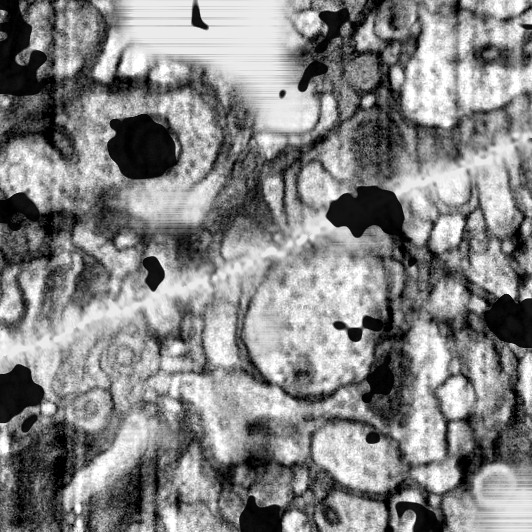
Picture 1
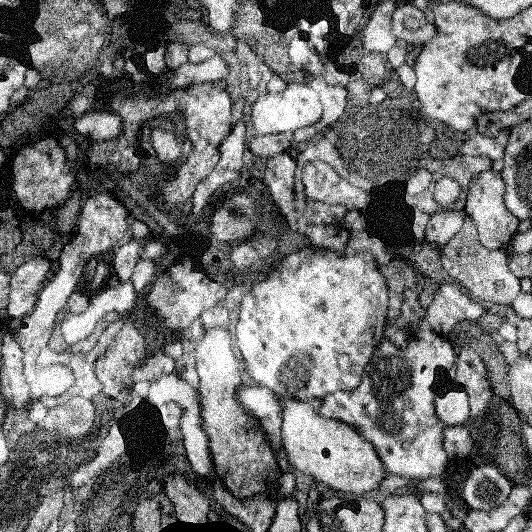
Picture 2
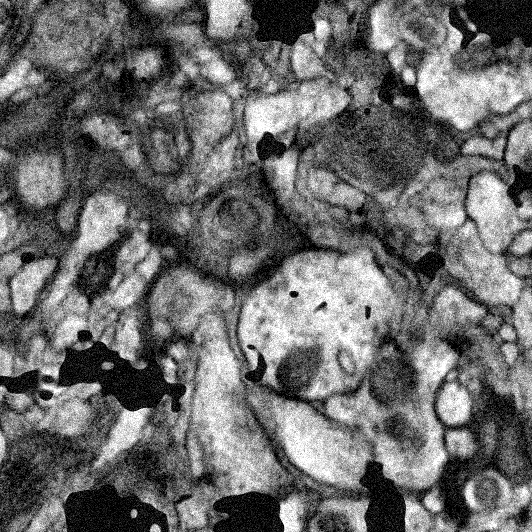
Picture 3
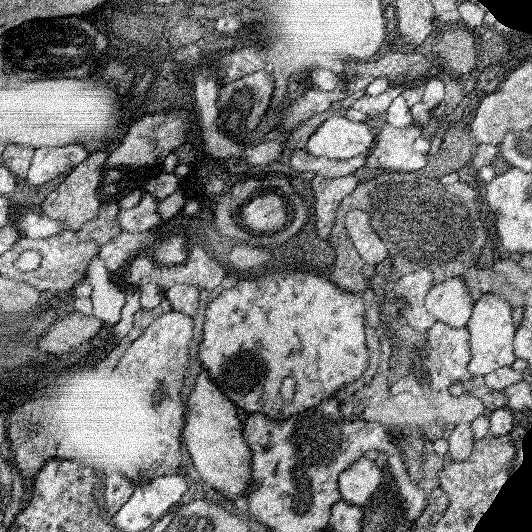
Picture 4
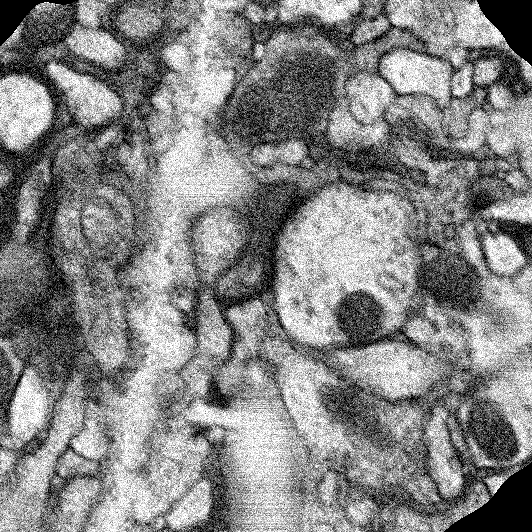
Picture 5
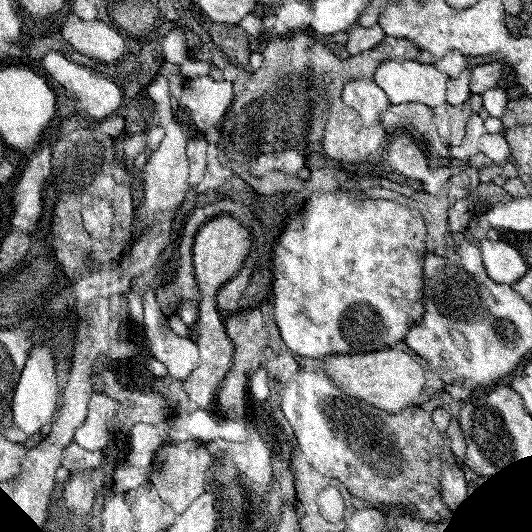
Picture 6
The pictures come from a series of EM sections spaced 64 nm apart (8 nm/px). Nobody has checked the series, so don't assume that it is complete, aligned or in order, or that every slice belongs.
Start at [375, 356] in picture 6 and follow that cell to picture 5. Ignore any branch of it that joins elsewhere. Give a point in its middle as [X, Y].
[396, 370]

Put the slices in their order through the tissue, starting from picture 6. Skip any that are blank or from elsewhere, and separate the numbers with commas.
6, 5, 4, 3, 2, 1

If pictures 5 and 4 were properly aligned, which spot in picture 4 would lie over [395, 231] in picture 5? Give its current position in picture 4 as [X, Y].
[338, 374]

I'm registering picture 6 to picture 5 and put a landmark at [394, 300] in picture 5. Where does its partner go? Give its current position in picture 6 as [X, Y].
[394, 309]

